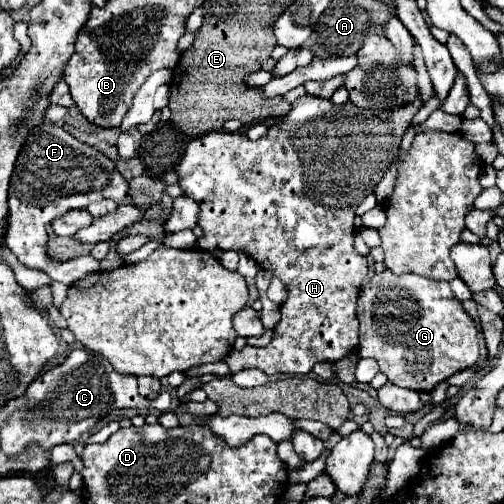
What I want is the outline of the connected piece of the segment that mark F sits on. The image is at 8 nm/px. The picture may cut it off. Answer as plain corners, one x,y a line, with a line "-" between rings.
44,120
26,138
16,160
8,194
10,216
8,230
4,234
4,246
10,248
24,266
38,268
46,272
52,281
71,286
86,274
98,272
100,262
94,260
92,256
80,256
72,260
52,258
46,252
48,224
66,214
68,210
86,208
88,204
104,198
110,198
120,204
126,192
128,184
120,176
120,172
116,172
112,160
108,160
104,154
90,148
88,144
78,142
64,128
58,128
52,122

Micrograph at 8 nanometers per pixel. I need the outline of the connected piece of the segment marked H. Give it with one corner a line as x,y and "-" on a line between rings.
302,96
292,104
292,110
282,118
280,124
272,126
268,130
266,136
258,138
256,142
248,140
244,134
236,134
236,132
210,132
204,134
196,140
192,140
176,168
178,176
180,176
180,186
184,190
186,196
190,196
192,200
196,200
200,204
200,220
198,226
204,230
204,236
198,240
198,248
200,250
238,250
248,254
250,258
256,260
256,264
262,270
270,270
274,272
276,278
280,278
286,284
288,290
288,298
286,302
280,306
280,322
274,328
274,338
268,346
264,348
252,348
246,346
244,350
236,352
232,350
226,356
226,364
230,368
230,372
238,372
244,368
260,368
262,372
266,372
268,376
274,374
306,374
312,370
312,366
316,362
338,362
340,358
344,358
346,354
350,354
352,350
358,348
358,318
356,318
356,302
358,302
358,292
362,286
362,280
368,272
368,262
362,254
358,254
354,250
354,218
356,218
356,208
358,204
374,192
376,184
382,180
384,172
388,170
388,166
396,160
396,154
400,150
400,142
404,132
410,128
414,114
420,110
422,100
416,100
408,106
400,106
396,110
360,110
358,106
352,106
352,102
346,104
334,104
330,100
324,98
316,98
316,96

